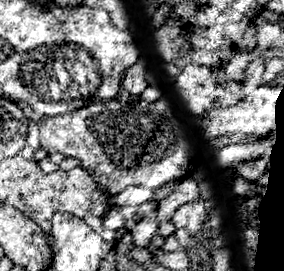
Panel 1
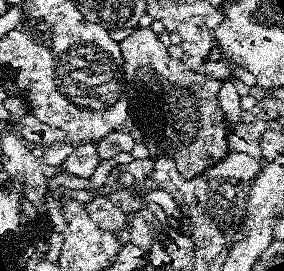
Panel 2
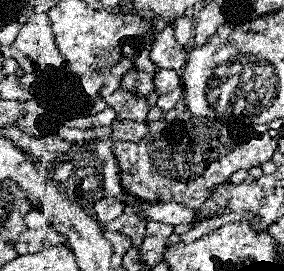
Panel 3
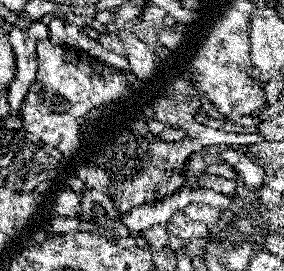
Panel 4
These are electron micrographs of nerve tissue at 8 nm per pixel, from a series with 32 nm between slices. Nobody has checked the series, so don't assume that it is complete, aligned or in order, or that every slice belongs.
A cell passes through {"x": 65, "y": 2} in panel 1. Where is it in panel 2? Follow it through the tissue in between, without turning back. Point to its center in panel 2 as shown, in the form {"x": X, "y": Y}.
{"x": 14, "y": 106}

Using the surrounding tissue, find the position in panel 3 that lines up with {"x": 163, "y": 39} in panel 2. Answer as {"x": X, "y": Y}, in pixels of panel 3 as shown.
{"x": 255, "y": 170}

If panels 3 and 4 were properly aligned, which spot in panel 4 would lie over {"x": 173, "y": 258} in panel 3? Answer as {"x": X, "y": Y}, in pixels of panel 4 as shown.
{"x": 142, "y": 264}

